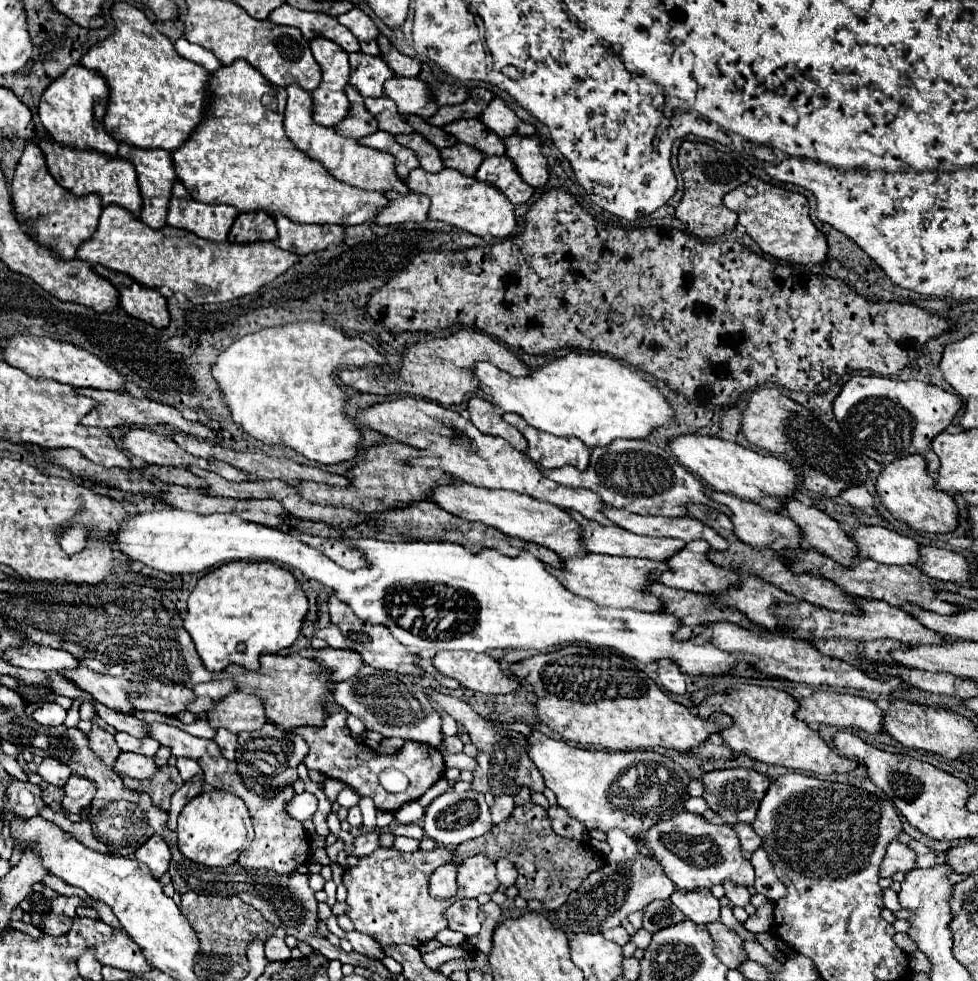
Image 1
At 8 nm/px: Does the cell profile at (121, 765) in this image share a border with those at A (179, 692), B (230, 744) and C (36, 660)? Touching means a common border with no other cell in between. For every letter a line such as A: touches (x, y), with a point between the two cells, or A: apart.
A: apart
B: apart
C: apart

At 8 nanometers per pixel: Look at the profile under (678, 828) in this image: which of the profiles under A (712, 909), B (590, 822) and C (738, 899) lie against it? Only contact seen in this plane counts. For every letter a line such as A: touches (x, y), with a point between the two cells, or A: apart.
A: touches (691, 889)
B: touches (660, 820)
C: touches (734, 883)

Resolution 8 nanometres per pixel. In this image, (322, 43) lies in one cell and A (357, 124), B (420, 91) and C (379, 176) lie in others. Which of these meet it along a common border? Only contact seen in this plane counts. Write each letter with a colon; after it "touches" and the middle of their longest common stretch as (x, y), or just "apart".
A: touches (348, 108)
B: apart
C: touches (313, 114)

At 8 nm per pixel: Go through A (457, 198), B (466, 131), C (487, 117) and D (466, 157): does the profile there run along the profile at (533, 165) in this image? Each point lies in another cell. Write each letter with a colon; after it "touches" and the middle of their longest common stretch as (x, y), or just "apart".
A: apart
B: touches (504, 145)
C: touches (520, 135)
D: apart

